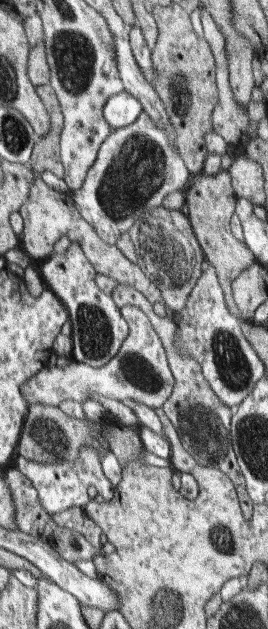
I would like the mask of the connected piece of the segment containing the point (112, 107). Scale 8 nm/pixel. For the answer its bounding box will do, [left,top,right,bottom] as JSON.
[104,91,142,130]

